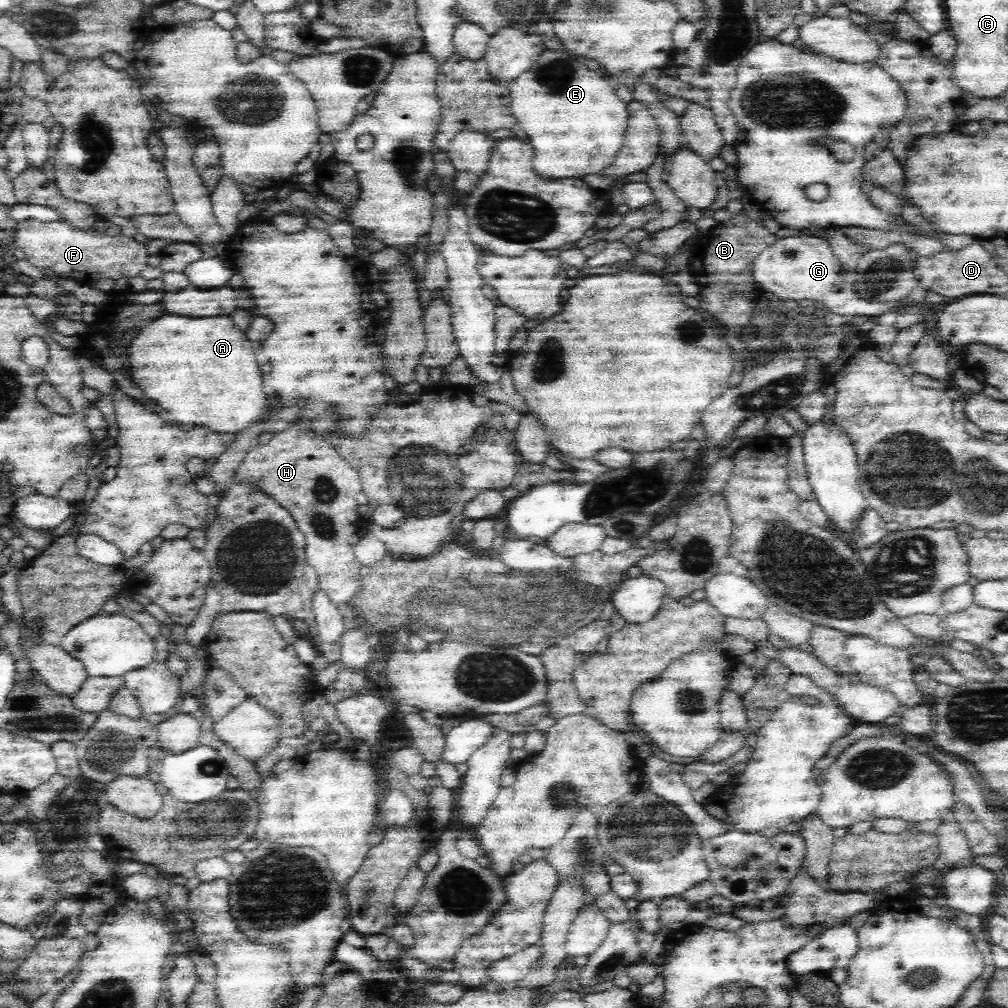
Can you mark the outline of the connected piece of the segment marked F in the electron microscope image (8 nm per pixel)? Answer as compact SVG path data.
M26 219L17 223L12 247L24 252L24 260L28 260L34 268L52 270L59 278L76 280L79 283L95 283L102 278L116 280L124 276L141 276L151 255L145 244L138 243L132 237L76 230L70 223L60 220L46 223L37 219Z

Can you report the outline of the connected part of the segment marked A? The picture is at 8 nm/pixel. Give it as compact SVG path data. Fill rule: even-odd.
M162 316L162 318L156 318L150 326L146 326L132 342L130 346L130 372L132 372L131 379L134 380L134 385L138 384L138 387L142 388L146 392L148 398L152 398L156 404L160 404L179 426L184 428L192 427L204 427L219 434L235 434L238 435L243 432L252 424L259 420L258 416L262 414L262 410L266 409L268 401L271 396L268 396L266 400L266 394L262 390L262 372L260 372L260 366L256 362L256 354L252 350L252 342L244 336L244 332L240 332L232 318L230 316L212 316L212 318L188 318L188 316Z

